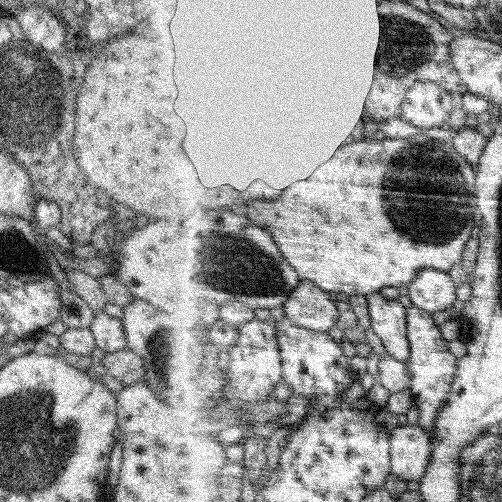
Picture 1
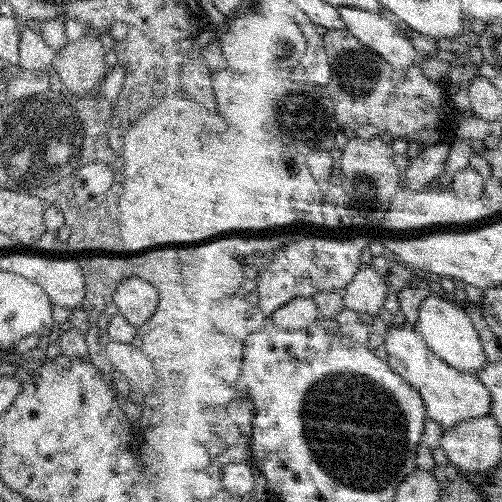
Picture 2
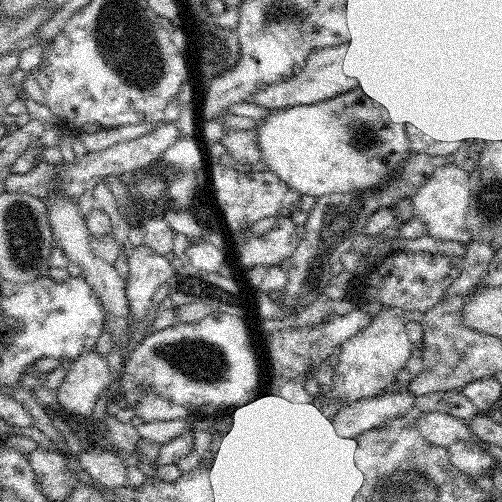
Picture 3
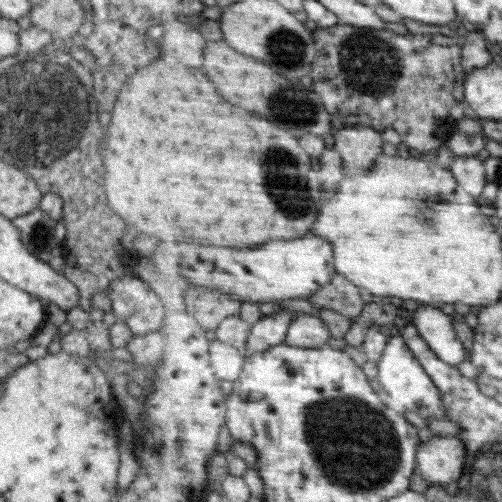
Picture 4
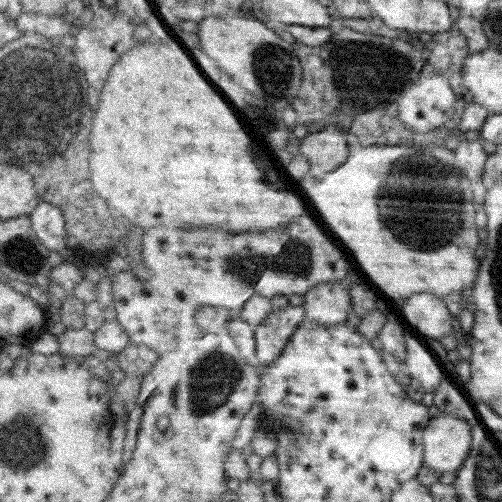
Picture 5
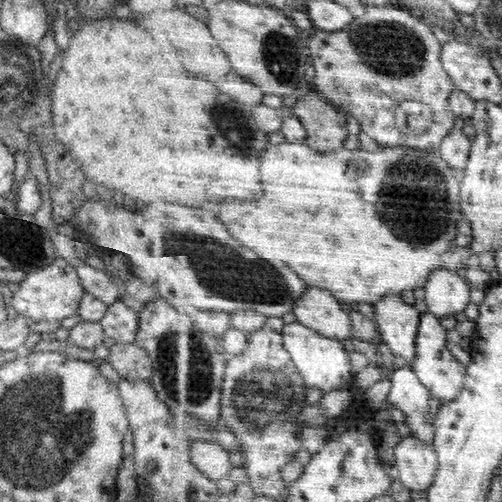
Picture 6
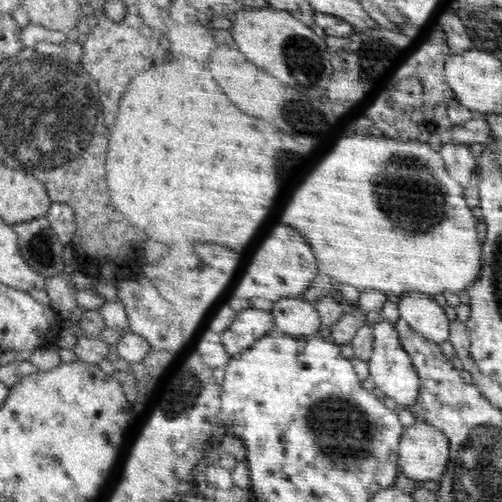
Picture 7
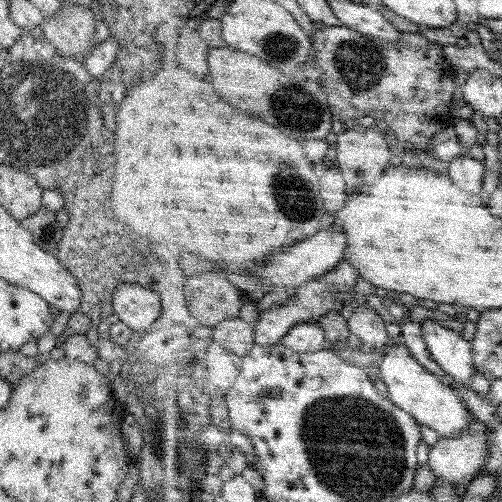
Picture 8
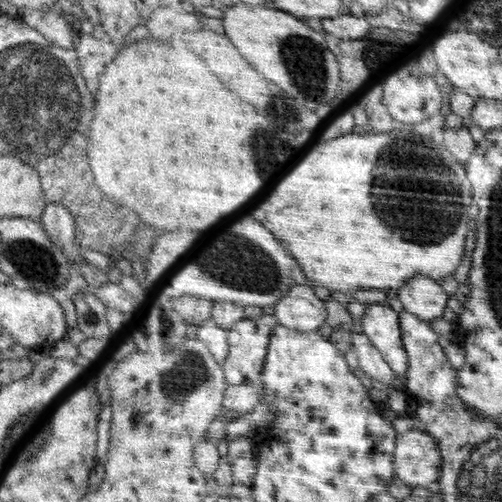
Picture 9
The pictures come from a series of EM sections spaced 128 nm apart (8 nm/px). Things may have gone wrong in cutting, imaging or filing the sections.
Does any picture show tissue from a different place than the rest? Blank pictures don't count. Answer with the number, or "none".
3

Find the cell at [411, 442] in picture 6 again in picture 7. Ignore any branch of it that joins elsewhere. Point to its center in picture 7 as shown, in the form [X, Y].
[426, 452]

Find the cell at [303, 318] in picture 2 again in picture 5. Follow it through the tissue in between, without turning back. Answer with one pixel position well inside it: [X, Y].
[331, 303]

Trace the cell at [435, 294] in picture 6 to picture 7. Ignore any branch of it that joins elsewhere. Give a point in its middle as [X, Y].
[427, 317]

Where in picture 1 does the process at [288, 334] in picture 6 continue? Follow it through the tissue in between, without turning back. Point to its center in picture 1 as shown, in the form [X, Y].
[339, 455]

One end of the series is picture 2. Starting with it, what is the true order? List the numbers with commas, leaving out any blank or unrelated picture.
2, 8, 4, 7, 5, 9, 1, 6

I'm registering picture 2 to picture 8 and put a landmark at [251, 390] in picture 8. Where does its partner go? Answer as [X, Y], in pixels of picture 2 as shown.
[251, 367]

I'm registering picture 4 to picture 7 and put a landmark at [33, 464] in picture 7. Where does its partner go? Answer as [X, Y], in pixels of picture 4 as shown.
[12, 449]

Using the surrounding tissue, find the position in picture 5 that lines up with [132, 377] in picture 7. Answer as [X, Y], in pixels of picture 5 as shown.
[111, 369]

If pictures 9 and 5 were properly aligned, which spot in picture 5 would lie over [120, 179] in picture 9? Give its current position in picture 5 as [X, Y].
[109, 174]

